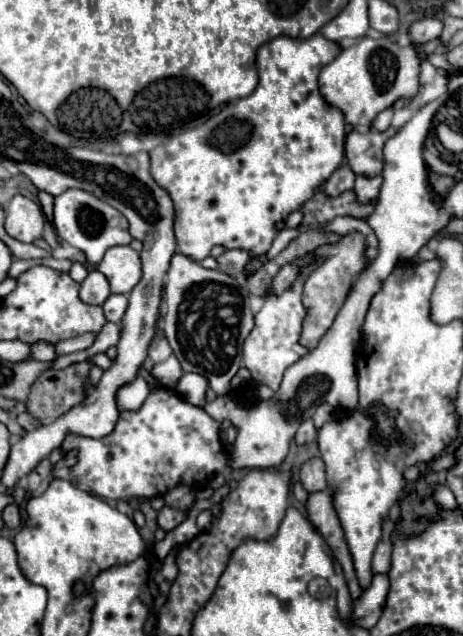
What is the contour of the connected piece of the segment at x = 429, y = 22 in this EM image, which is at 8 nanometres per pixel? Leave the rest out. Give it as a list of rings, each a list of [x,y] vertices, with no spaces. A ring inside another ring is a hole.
[[[424,17],[418,19],[416,23],[412,23],[412,27],[408,29],[408,37],[410,43],[428,43],[438,39],[442,33],[442,21],[438,17]]]

